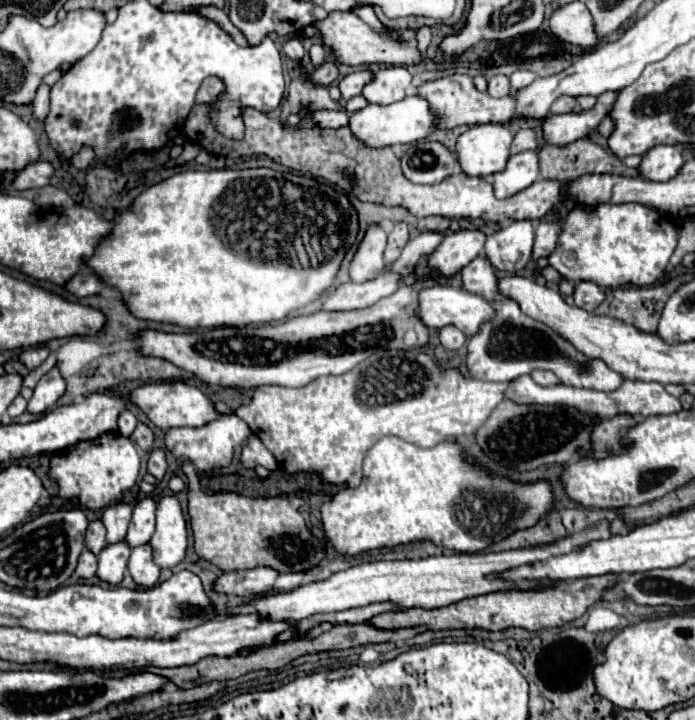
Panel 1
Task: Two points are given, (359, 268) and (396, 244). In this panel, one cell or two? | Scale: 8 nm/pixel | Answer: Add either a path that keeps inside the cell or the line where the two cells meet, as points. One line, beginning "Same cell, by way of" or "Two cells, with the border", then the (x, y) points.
Two cells, with the border (388, 231), (387, 245), (384, 251), (384, 259), (387, 263), (388, 268)

